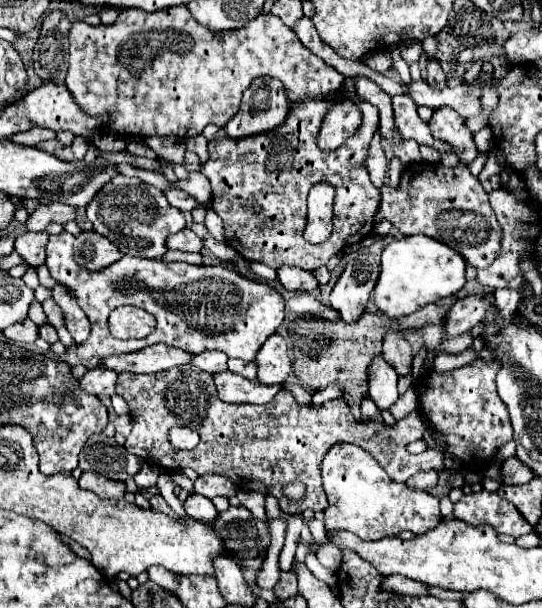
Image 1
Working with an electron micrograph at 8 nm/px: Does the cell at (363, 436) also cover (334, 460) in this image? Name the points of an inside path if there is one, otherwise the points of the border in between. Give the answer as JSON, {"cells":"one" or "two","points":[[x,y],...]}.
{"cells":"two","points":[[327,499],[320,466],[327,451],[334,444],[357,444],[360,448],[364,448],[364,450],[372,454],[378,461],[378,464],[385,470]]}

